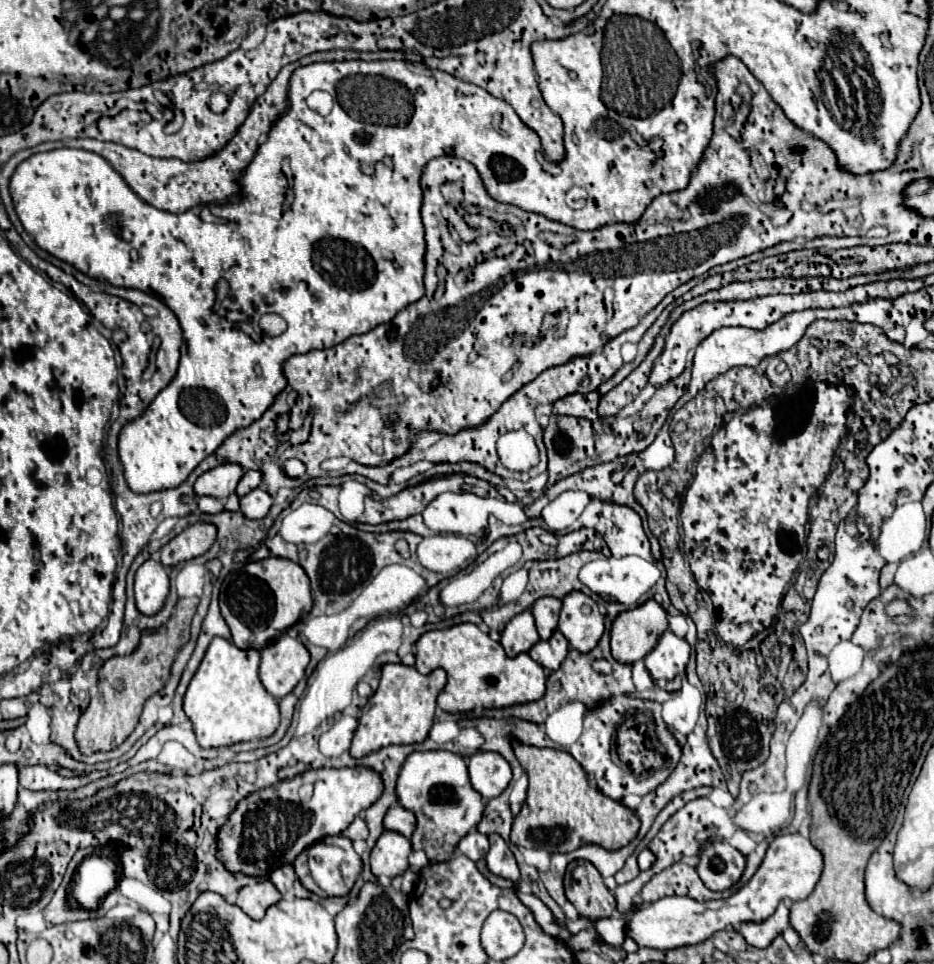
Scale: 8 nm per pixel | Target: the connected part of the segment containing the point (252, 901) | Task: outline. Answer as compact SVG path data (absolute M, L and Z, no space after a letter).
M269 879L265 881L255 881L251 885L245 885L239 891L237 897L237 905L253 919L261 919L267 911L269 905L277 903L281 899L281 893L277 891L277 887L273 887L273 883Z

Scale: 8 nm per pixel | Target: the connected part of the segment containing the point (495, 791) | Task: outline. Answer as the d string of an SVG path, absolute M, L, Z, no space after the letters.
M477 751L469 759L469 777L471 785L483 799L493 799L507 789L511 781L511 767L503 755L493 751Z

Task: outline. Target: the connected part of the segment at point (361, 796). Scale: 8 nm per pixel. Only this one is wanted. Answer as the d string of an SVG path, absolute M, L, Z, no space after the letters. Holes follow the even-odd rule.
M343 767L343 769L305 771L305 773L301 773L293 779L281 781L273 787L255 791L249 797L245 797L237 805L237 809L229 815L229 821L219 831L219 853L217 853L217 857L233 873L243 873L243 875L253 875L253 877L269 875L273 869L277 869L285 863L293 863L295 857L303 849L311 847L313 843L321 841L323 837L343 833L361 811L371 807L381 797L381 793L383 793L383 779L377 775L377 771L373 771L369 767ZM305 783L313 783L315 791L313 791L313 797L307 803L301 803L299 789Z

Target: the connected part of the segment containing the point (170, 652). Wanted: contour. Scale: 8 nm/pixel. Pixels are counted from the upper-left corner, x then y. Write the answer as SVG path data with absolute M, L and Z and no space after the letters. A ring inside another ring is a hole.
M181 597L173 609L173 615L167 623L163 623L159 629L149 629L141 633L139 647L125 657L111 657L103 663L99 671L99 691L95 697L91 697L89 707L83 711L79 725L77 725L77 745L85 755L91 755L95 751L109 751L117 745L121 745L131 731L135 729L143 703L163 689L163 685L169 679L169 667L173 663L173 657L179 647L189 641L189 625L197 611L199 597ZM187 625L187 639L183 635L183 629Z

